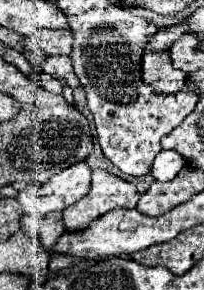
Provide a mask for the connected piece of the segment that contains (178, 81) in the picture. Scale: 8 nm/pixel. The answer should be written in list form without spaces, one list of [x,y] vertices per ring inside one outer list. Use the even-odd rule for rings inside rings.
[[[169,50],[161,54],[145,54],[141,78],[155,94],[177,94],[185,86],[185,74],[175,70],[169,60]]]

